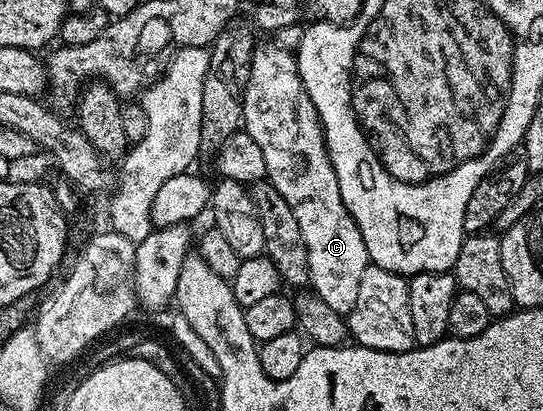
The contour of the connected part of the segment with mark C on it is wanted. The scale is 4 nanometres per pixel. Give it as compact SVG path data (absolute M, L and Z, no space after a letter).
M276 42L256 43L251 69L243 90L243 124L249 138L265 154L267 180L289 202L289 210L301 226L307 247L310 289L321 302L344 318L357 302L361 274L369 267L361 230L343 204L337 174L327 153L323 124L301 82L296 53Z

